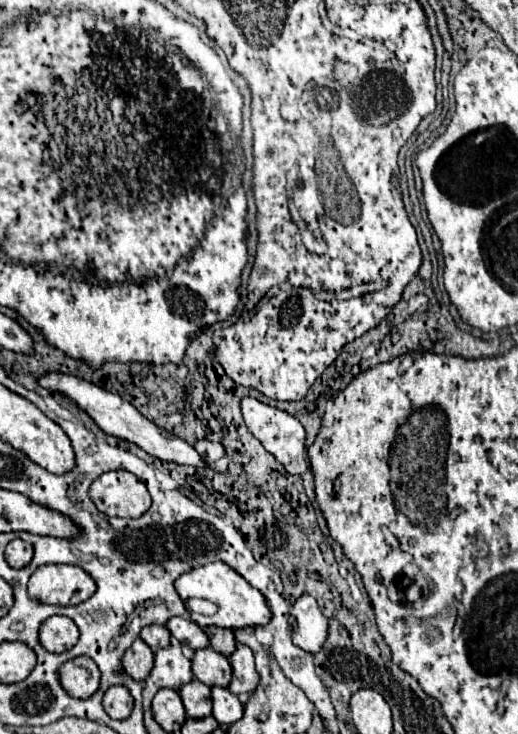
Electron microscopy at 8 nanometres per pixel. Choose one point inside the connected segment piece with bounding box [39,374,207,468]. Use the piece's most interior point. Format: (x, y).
(112, 414)

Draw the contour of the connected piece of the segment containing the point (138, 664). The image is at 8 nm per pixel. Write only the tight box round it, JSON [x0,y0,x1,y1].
[123,638,155,682]

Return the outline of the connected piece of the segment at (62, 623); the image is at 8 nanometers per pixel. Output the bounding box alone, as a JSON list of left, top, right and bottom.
[39,616,79,652]

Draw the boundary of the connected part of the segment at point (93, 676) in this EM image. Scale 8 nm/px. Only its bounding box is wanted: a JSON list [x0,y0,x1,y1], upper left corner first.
[59,656,101,698]

